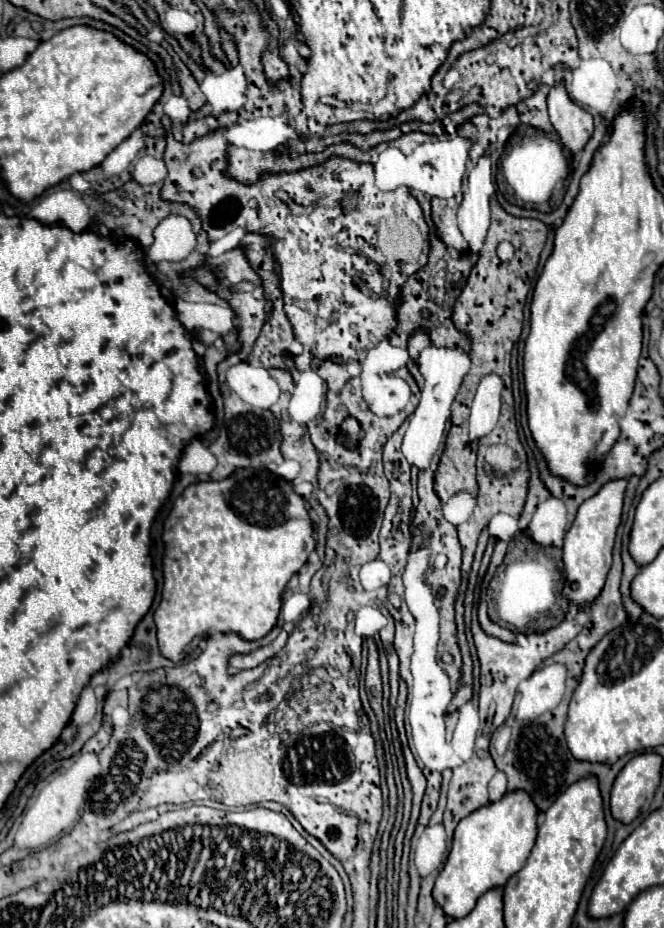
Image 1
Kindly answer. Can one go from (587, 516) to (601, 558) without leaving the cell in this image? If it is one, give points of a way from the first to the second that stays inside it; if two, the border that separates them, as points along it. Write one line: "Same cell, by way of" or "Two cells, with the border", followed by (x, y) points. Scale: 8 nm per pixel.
Same cell, by way of (583, 537)

